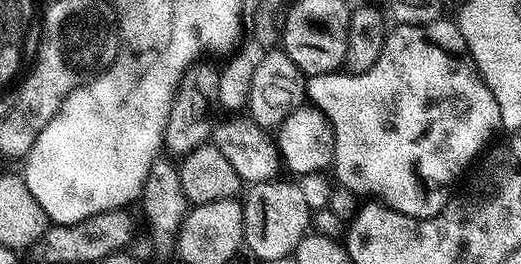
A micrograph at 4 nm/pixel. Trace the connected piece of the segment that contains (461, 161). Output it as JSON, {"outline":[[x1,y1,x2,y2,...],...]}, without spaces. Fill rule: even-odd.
{"outline":[[446,18,434,20,432,23,435,28,432,28,430,24,403,25,396,23,387,33,381,50,381,58,377,58,377,62,373,62,373,66,369,66,369,70,354,74,348,74,343,70,328,72,325,76,313,76,306,81,306,99,327,115,327,120,331,123,335,137,339,140,339,168,333,172,334,179,338,180,339,177,343,176,341,180,347,180,347,186,351,184,348,189,354,194,358,194,360,197,371,195,367,197,374,198,378,203,385,204,388,208,418,220,433,218,440,212,447,199,453,195,453,189,456,187,455,179,463,171,466,173,472,167,476,157,492,143,491,135,497,130,500,131,501,128,501,110,497,106,497,98,493,98,489,86,485,86,485,82,480,78,479,71,475,69,471,72,475,63,471,61,467,64,467,61,471,59,471,51,467,49,464,37,459,40,462,34,458,23,454,19,446,20]]}

